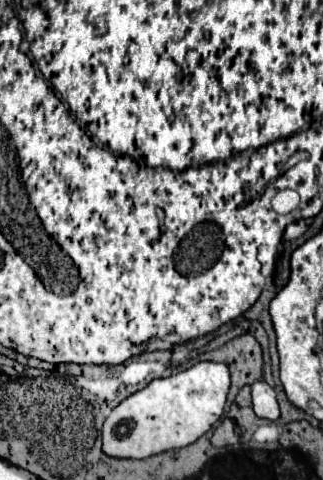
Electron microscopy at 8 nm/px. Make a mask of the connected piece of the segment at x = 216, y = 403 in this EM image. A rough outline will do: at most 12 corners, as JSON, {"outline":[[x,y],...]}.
{"outline":[[201,361],[121,401],[103,453],[181,449],[223,415],[229,369]]}

